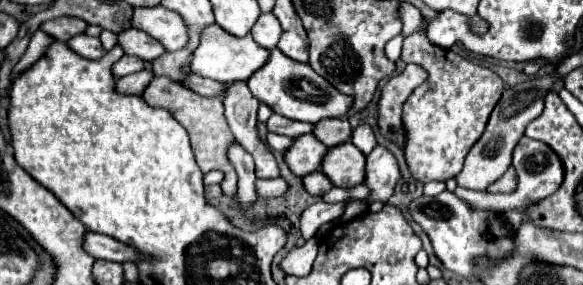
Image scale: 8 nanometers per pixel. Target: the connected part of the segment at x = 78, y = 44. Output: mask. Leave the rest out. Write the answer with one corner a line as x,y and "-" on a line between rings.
76,35
72,41
68,41
68,45
82,57
88,57
88,59
100,59
106,51
100,43
98,37
88,37
88,35

